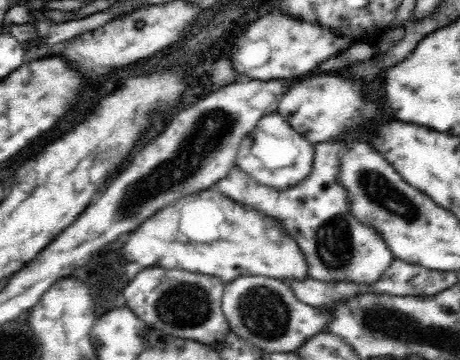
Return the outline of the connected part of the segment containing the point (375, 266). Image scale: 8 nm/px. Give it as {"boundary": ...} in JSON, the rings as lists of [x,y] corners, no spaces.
{"boundary":[[[337,139],[314,144],[311,173],[305,179],[301,179],[299,183],[283,187],[281,190],[256,182],[249,174],[241,171],[237,165],[227,177],[220,179],[215,187],[231,200],[235,200],[237,204],[243,204],[245,209],[251,208],[273,218],[273,220],[279,220],[279,226],[285,230],[285,234],[295,239],[299,250],[305,256],[307,277],[324,283],[353,283],[354,285],[371,287],[377,283],[383,272],[391,265],[394,257],[383,238],[369,226],[361,224],[349,212],[347,190],[341,184],[337,184],[337,173],[339,173],[339,165],[341,165],[339,153],[343,151],[343,147],[345,147],[345,143],[337,141]]]}

